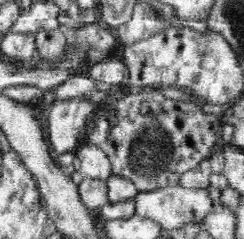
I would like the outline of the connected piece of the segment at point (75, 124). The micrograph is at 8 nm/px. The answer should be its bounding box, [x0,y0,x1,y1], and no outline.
[48,99,95,155]

